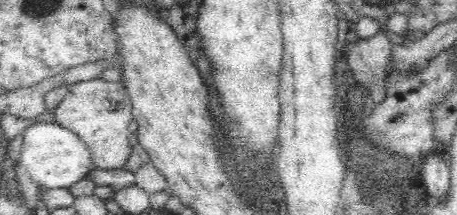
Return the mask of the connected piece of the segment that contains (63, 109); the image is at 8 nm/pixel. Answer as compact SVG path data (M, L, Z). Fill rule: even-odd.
M102 78L92 79L88 81L79 81L77 83L69 84L68 95L60 101L60 104L52 110L54 113L54 117L56 119L56 123L63 125L66 129L72 130L76 135L80 136L80 139L84 141L86 146L88 146L88 150L91 153L91 160L94 168L100 169L121 169L121 167L128 161L130 157L130 153L132 151L131 142L128 140L128 136L130 135L129 125L133 121L132 115L132 102L130 102L130 96L128 96L128 90L125 88L125 85L121 82L112 82L105 81Z

